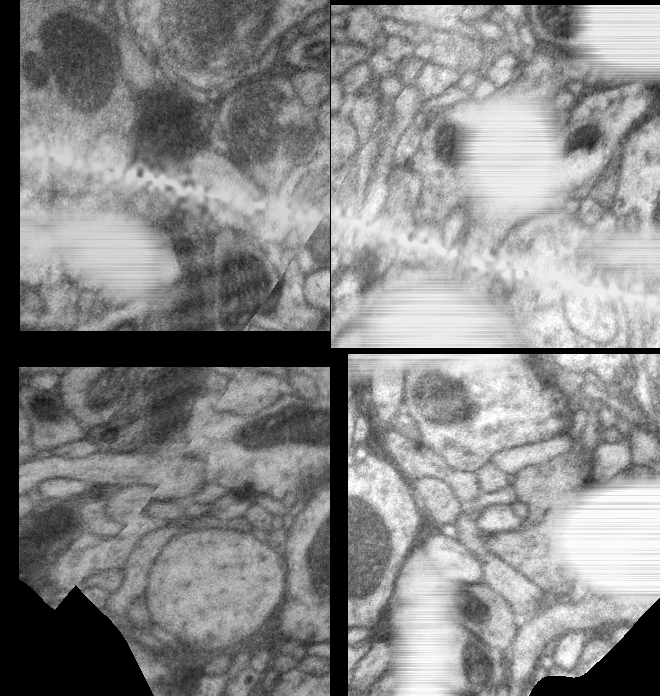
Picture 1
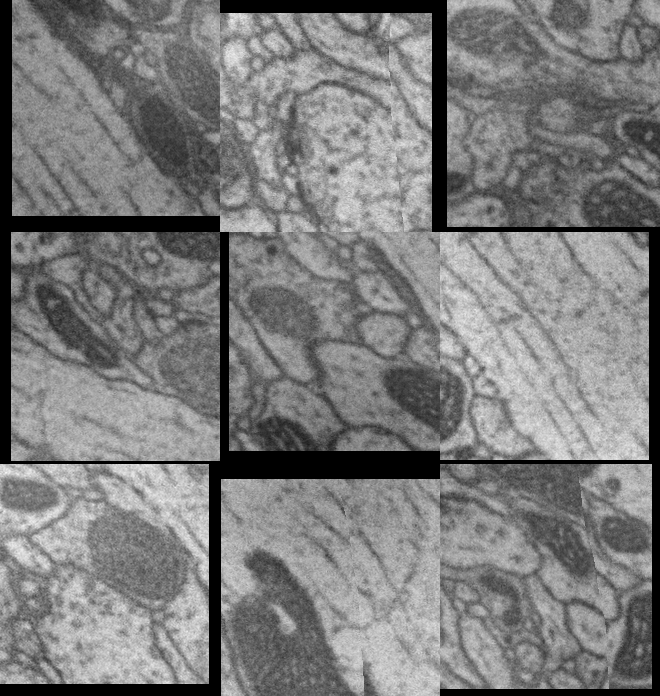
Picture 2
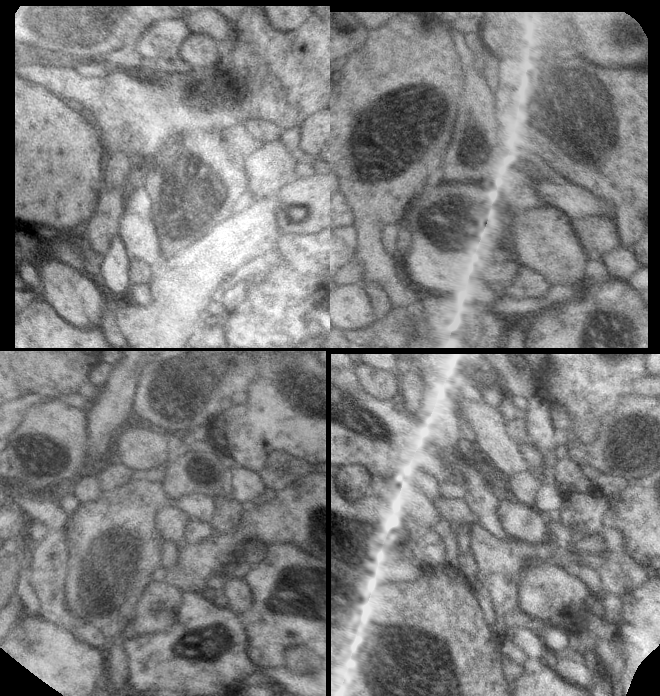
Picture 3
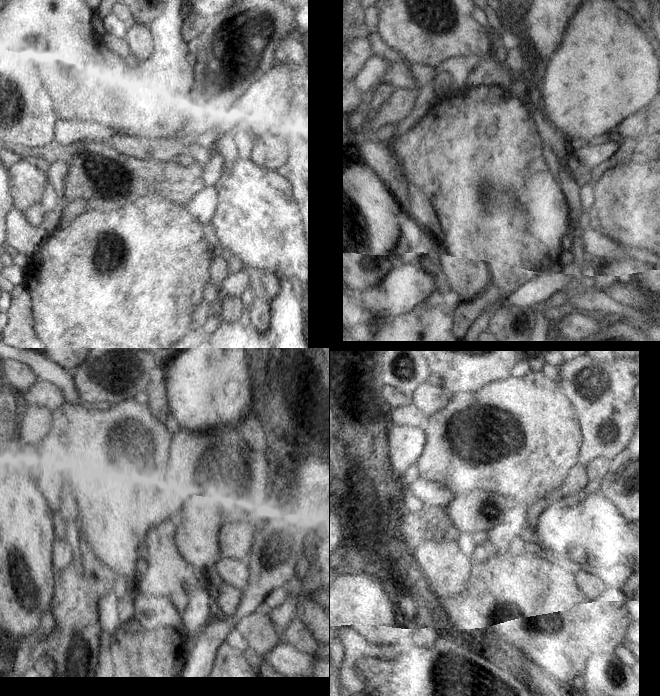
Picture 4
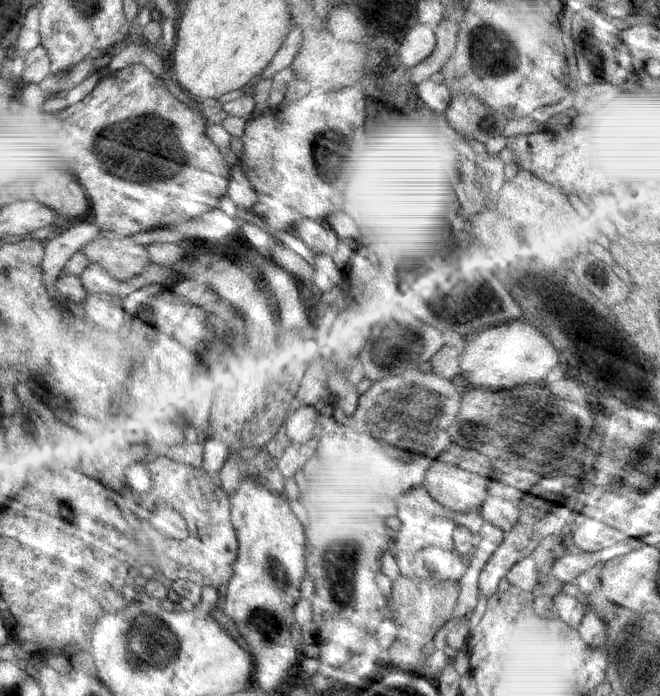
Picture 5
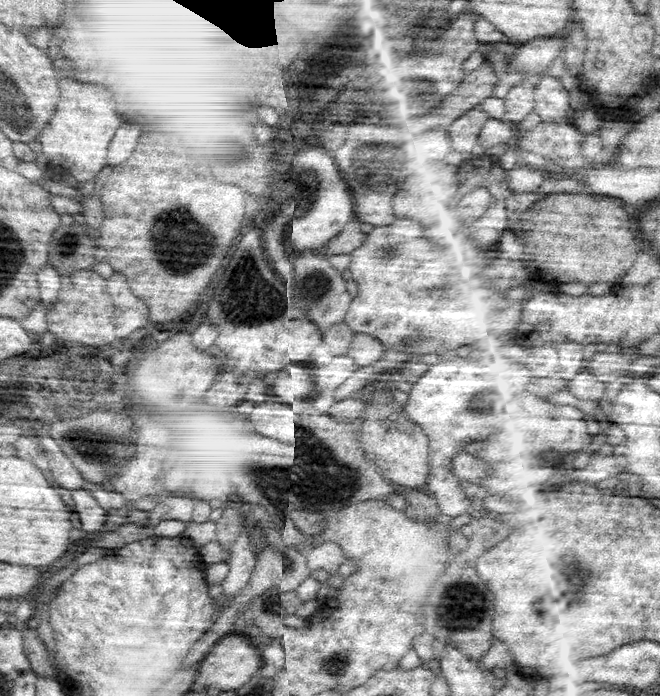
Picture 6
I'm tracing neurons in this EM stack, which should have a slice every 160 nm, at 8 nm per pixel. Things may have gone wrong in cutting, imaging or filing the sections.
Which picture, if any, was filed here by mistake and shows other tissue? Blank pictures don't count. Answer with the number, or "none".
2

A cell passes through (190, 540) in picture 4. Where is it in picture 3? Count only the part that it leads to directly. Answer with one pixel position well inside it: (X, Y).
(548, 244)

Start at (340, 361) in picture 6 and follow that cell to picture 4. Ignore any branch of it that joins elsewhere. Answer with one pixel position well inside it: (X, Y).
(18, 374)

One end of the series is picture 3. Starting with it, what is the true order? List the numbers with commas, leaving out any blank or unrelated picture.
3, 6, 4, 5, 1

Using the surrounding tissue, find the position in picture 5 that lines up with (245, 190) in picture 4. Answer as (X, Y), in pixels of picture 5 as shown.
(184, 508)

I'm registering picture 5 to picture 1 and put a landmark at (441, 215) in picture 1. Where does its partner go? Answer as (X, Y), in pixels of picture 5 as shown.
(294, 490)

